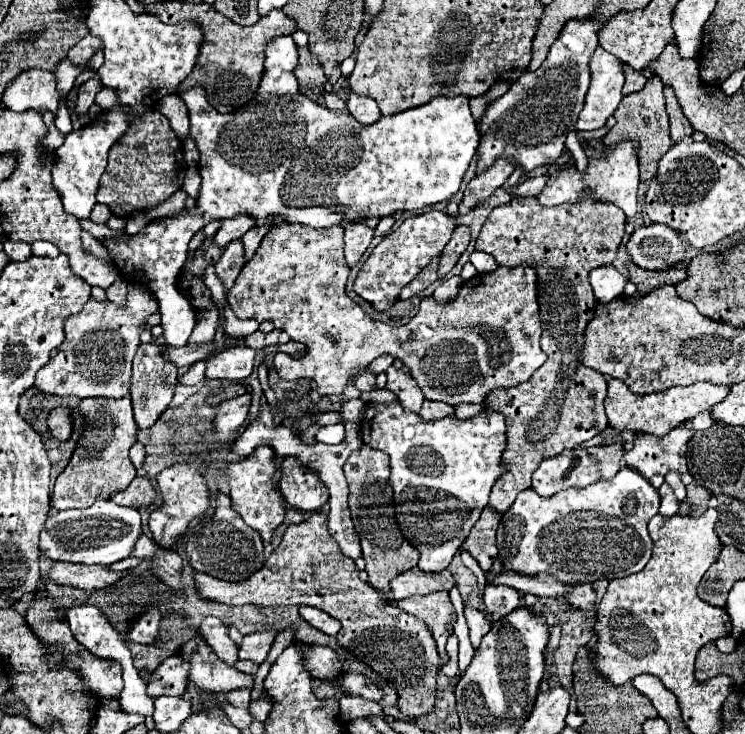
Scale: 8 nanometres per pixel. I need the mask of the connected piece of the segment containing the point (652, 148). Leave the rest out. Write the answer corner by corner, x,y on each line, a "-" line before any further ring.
653,75
643,91
631,93
623,97
621,105
615,111
615,127
603,137
603,141
613,147
619,141
625,139
635,139
641,143
639,147
639,169
641,169
641,181
649,181
657,173
657,163
665,155
665,151
673,145
669,137
669,115
665,113
665,99
663,99
663,83
657,75

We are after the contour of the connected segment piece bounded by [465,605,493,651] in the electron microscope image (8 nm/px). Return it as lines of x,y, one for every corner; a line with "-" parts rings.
465,605
465,619
467,619
469,631
471,631
473,649
477,651
477,645
481,645
481,637
485,637
485,633
489,633
493,621
487,619
481,611
477,611
477,609
471,607
471,605

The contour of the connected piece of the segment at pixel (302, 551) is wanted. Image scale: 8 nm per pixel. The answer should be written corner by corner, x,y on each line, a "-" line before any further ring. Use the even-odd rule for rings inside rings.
315,513
301,525
289,525
283,541
271,553
263,569
251,579
229,583
207,573
193,573
195,589
207,601
225,605
311,605
341,621
337,643
367,663
399,691
399,711
421,717
433,709
435,677
439,673
439,653
431,631
417,617
407,615
397,605
381,601
379,593
359,579
353,559
345,557
327,531
327,515
-
413,629
413,645
411,645

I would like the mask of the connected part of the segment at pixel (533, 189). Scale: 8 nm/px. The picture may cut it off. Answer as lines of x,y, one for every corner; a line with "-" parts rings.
539,175
539,177
529,177
523,183
519,183
519,187
515,187
511,193
513,195
537,195
537,191
541,191
545,187
547,177

